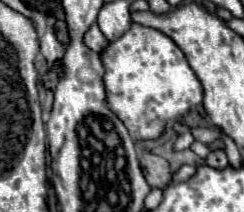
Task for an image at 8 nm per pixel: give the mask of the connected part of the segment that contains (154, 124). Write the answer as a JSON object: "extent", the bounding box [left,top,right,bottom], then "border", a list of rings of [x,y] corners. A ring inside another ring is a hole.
{"extent":[100,23,202,141],"border":[[[132,23],[132,27],[122,37],[108,43],[108,47],[100,53],[100,59],[104,65],[102,83],[106,91],[106,105],[124,123],[134,141],[158,139],[164,133],[168,121],[180,119],[194,105],[202,103],[202,85],[194,71],[190,69],[184,53],[168,35],[164,35],[158,29]]]}

